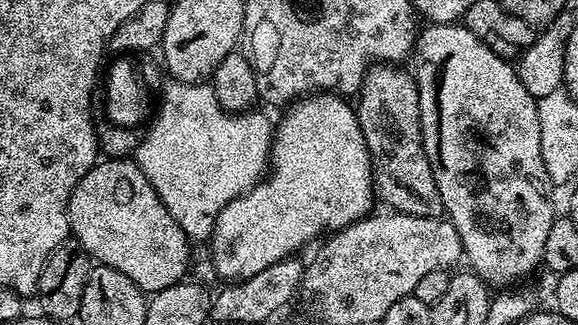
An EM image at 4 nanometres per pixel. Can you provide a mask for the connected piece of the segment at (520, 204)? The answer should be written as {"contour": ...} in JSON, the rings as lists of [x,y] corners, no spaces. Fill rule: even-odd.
{"contour":[[[459,22],[434,23],[424,28],[417,34],[414,48],[414,74],[416,88],[420,94],[420,120],[422,121],[422,141],[424,152],[432,166],[434,181],[438,185],[438,193],[442,193],[442,205],[444,215],[458,229],[458,237],[462,237],[464,255],[469,259],[471,270],[475,271],[485,283],[496,289],[504,289],[509,285],[519,284],[532,270],[541,266],[544,258],[544,242],[546,233],[550,233],[550,225],[554,218],[552,203],[548,200],[548,190],[553,186],[550,177],[546,173],[546,165],[542,165],[542,149],[540,148],[540,126],[538,125],[538,113],[536,112],[537,100],[526,93],[526,85],[516,75],[516,68],[509,60],[504,59],[498,53],[494,53],[470,29],[466,29]]]}

